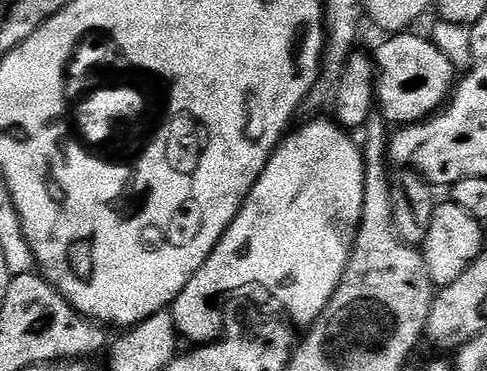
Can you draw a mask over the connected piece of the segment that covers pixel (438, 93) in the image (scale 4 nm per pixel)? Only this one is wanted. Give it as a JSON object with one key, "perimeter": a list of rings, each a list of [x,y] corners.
{"perimeter":[[[414,31],[395,33],[376,52],[376,101],[383,118],[395,121],[395,126],[405,127],[421,123],[445,106],[456,84],[456,71],[446,56],[425,36],[417,37]]]}

